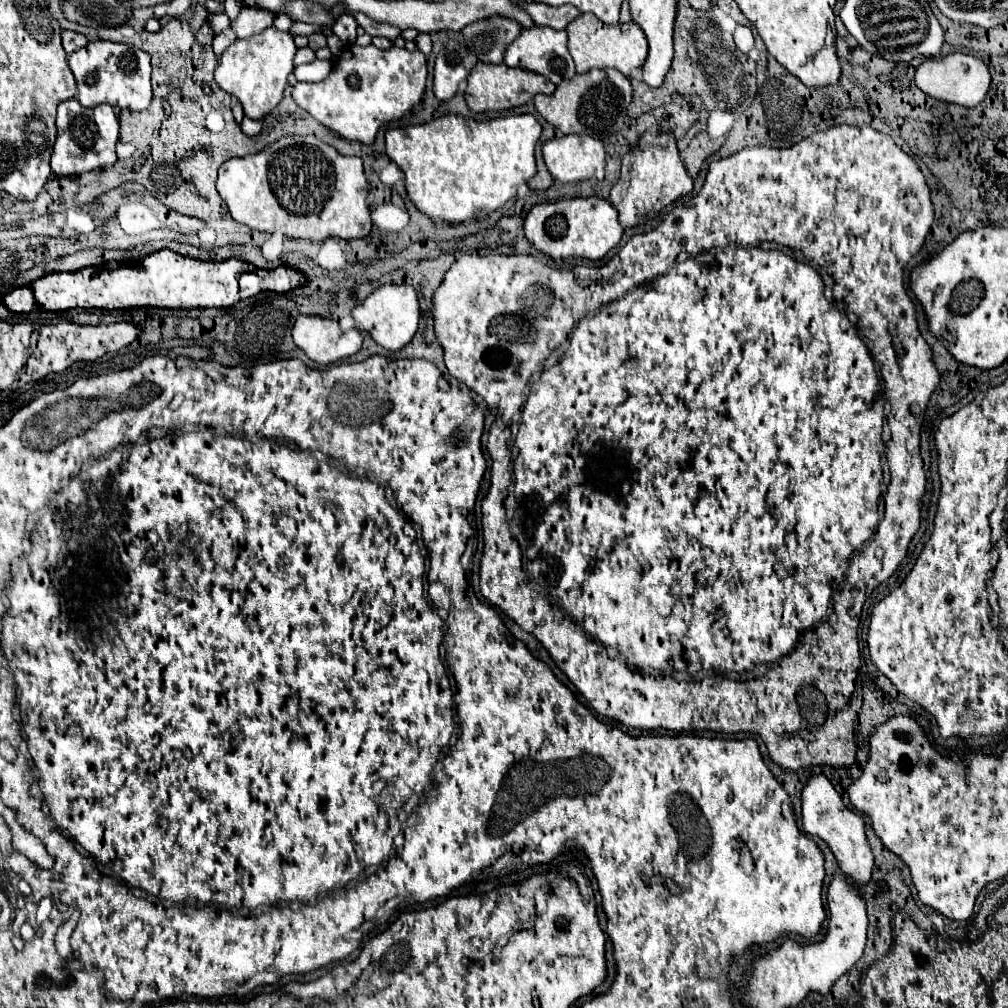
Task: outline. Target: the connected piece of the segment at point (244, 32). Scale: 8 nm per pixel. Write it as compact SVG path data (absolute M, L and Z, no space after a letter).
M249 8L239 14L239 18L233 24L233 30L237 32L239 38L249 38L253 34L259 34L267 26L271 26L273 18L275 18L275 14L271 14L271 12Z

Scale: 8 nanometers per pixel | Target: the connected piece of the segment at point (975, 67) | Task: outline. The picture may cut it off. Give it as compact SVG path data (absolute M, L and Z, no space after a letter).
M951 52L947 56L927 58L925 62L921 62L915 72L915 84L925 94L929 94L937 100L973 108L985 98L985 94L991 86L991 74L989 74L989 68L979 58L975 58L971 54L963 54L963 52Z

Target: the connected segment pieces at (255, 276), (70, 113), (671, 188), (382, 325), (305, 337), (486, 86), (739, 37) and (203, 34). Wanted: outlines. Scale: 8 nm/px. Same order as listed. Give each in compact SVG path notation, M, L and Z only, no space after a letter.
M159 250L143 260L105 262L77 272L53 272L33 280L27 286L7 292L1 302L11 312L31 312L37 304L45 310L71 310L71 308L103 308L121 310L137 306L163 306L163 308L227 308L239 300L251 298L263 290L287 292L305 282L303 274L293 268L279 266L261 270L237 258L223 262L207 262L181 256L171 250Z
M77 98L65 100L57 108L57 140L53 146L51 168L57 176L79 176L95 168L115 164L115 144L119 142L119 120L109 104L83 108Z
M645 132L639 136L639 142L621 158L621 178L611 188L611 202L619 212L621 226L637 228L679 196L691 194L691 190L693 180L679 158L675 136L671 132Z
M383 284L375 292L371 292L363 304L353 308L355 326L361 332L369 332L371 338L387 348L389 352L397 352L411 342L419 326L419 298L417 290L411 284Z
M299 316L293 326L293 340L321 366L359 352L363 344L363 336L357 328L343 332L337 320L323 316Z
M477 62L467 76L465 100L473 112L501 112L501 110L515 108L515 106L529 102L535 94L549 96L553 90L555 90L555 84L537 72L523 70L523 68L511 68L507 64Z
M737 26L733 32L733 38L741 52L749 52L753 48L753 34L751 34L749 26Z
M205 20L205 22L203 22L203 26L201 26L201 28L199 28L199 32L197 32L197 40L199 40L201 44L211 44L213 36L215 36L215 30L213 30L211 22L209 22L209 20Z

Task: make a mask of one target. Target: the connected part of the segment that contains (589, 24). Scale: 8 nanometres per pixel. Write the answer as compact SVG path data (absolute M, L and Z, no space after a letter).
M581 14L573 22L569 22L565 30L569 36L567 48L575 60L575 68L579 74L593 68L615 68L627 76L631 70L637 70L639 64L643 64L643 60L647 58L647 38L635 22L603 24L595 14Z

